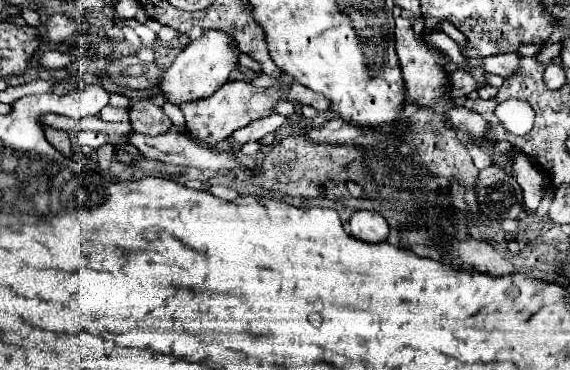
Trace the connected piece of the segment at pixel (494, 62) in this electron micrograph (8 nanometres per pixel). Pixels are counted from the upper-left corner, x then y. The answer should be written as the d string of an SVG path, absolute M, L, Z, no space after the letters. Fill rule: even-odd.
M501 53L501 55L493 55L493 57L485 57L483 67L487 73L495 73L495 75L501 75L503 79L507 79L519 71L519 61L521 59L517 53Z

